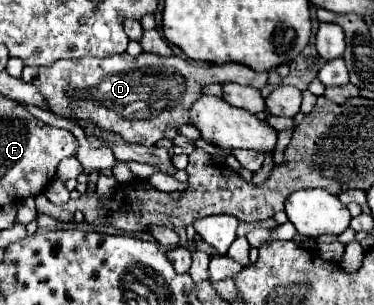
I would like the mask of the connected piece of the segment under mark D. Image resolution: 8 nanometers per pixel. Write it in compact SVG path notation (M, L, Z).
M118 54L110 58L76 58L76 60L58 60L54 66L26 66L22 72L22 78L30 84L36 84L40 92L46 96L50 102L52 110L62 114L62 116L76 116L88 122L94 122L102 126L104 130L120 134L126 142L132 144L144 144L144 146L154 146L160 138L174 138L178 132L178 126L188 124L188 108L192 102L196 102L202 94L202 86L210 82L234 82L236 84L252 86L252 88L262 88L268 84L268 72L254 72L246 68L244 64L228 62L222 66L194 66L178 56L162 58L156 54L140 54L132 58L130 54Z

